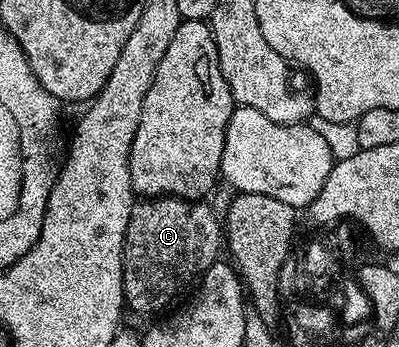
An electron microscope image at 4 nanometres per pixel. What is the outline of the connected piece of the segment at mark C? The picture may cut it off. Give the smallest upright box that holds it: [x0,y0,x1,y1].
[124,196,222,312]

